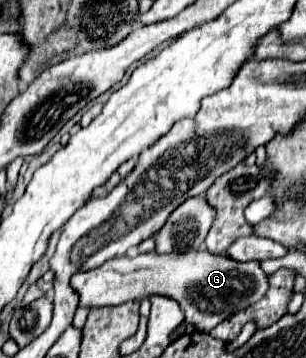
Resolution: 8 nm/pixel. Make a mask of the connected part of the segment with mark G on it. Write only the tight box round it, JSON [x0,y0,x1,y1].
[71,251,269,333]

